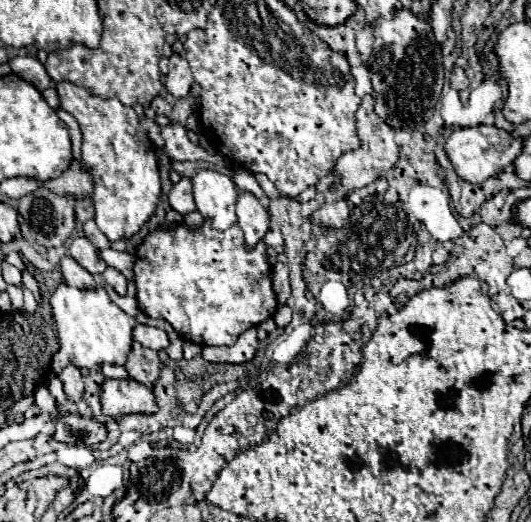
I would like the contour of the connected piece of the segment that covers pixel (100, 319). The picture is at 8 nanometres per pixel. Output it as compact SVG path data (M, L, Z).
M61 283L51 297L51 307L59 331L59 351L53 355L51 363L55 373L61 373L69 363L89 371L95 371L105 363L125 365L133 345L131 331L135 327L135 321L109 299L103 287L89 291Z

